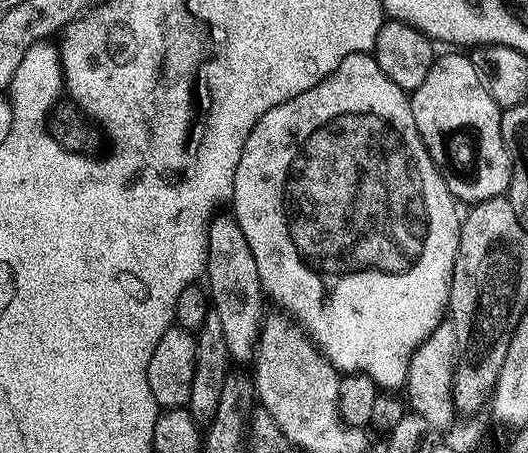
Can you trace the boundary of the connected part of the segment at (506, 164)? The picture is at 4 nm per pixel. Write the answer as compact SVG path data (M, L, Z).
M463 53L451 54L455 55L440 54L436 58L425 81L421 81L421 85L410 92L409 98L417 133L421 133L421 141L435 167L442 173L445 185L456 200L463 202L464 199L467 205L474 205L482 199L498 199L510 188L511 155L501 137L501 109L495 104L493 97L485 93L485 85L481 85L481 77L477 77L477 69L473 69L470 58Z

